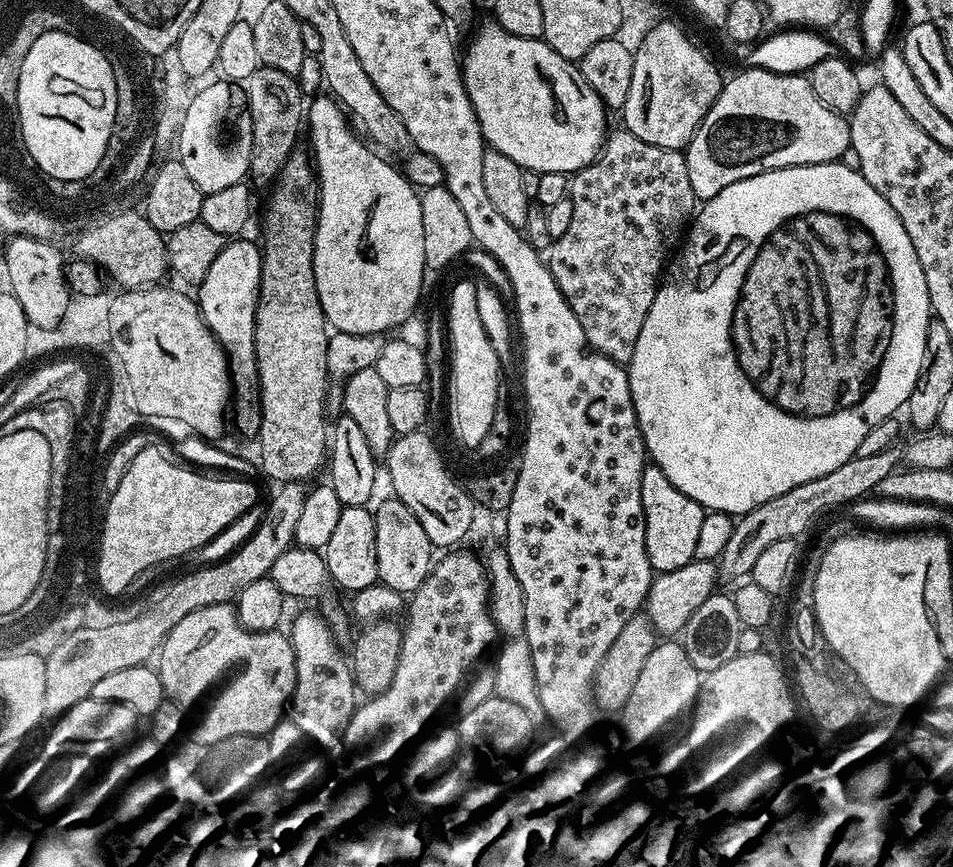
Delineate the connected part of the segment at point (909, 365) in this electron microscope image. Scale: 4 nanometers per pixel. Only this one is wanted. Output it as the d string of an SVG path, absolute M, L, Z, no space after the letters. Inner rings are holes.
M842 162L803 164L797 168L779 168L773 172L763 172L726 186L726 190L722 190L714 198L703 201L702 207L695 213L678 251L667 265L666 279L657 287L650 314L646 314L646 322L642 322L642 334L638 334L638 342L634 342L634 358L626 365L630 394L638 426L642 430L647 459L658 465L662 474L666 474L666 478L670 478L670 482L674 482L674 486L678 486L678 490L686 494L686 498L694 498L694 502L698 502L706 510L727 512L733 518L739 518L745 512L754 510L754 506L762 506L762 502L770 502L770 498L778 498L778 494L786 494L786 490L794 490L794 486L802 486L802 482L810 482L814 478L822 478L822 474L838 470L838 466L856 456L858 446L862 446L862 438L866 438L866 434L870 434L870 430L874 430L878 422L893 419L897 415L896 411L899 408L901 411L907 405L910 390L914 390L920 371L926 363L926 334L932 315L932 303L926 290L926 274L922 274L922 262L918 262L918 254L914 254L914 242L910 242L910 234L906 234L906 226L902 226L898 214L894 214L890 202L886 202L886 198L882 198L882 194L878 194L878 190L874 190L870 182L866 182L860 171L850 170Z

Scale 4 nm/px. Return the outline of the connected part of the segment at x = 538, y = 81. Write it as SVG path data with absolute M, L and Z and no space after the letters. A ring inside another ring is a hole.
M495 22L487 23L471 33L472 41L468 49L462 52L464 85L478 118L480 133L484 135L485 145L500 151L520 168L530 172L575 174L587 164L595 164L610 128L609 113L586 78L582 78L579 67L573 61L562 58L562 54L545 44L543 39L518 38L514 34L506 34L506 30L502 30L502 26Z

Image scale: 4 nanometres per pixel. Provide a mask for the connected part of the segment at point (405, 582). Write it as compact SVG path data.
M389 498L374 508L374 546L378 550L379 583L395 592L411 594L418 590L418 586L422 586L422 582L426 582L434 563L434 549L430 538L426 538L426 530L422 530L422 522L414 518L414 510L410 510L410 506L406 506L401 500Z

